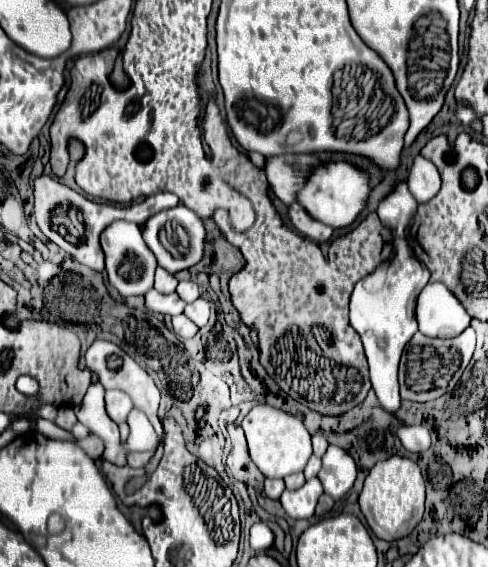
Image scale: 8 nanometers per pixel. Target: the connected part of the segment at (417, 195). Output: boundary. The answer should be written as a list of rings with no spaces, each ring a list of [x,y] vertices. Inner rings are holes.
[[[418,155],[408,173],[408,189],[418,203],[430,201],[440,191],[440,175],[432,161]]]

